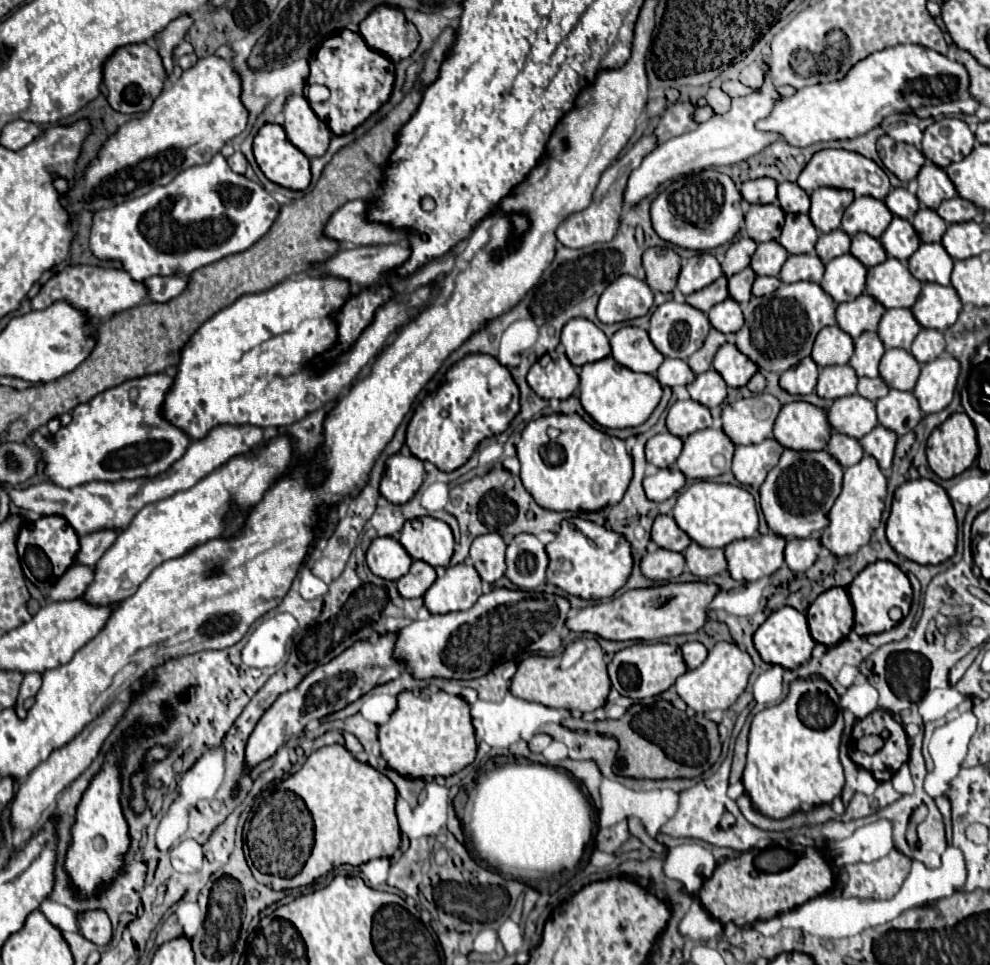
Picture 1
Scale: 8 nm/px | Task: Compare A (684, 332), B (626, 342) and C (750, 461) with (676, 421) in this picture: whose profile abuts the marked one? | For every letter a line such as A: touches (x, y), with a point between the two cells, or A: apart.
A: apart
B: apart
C: apart

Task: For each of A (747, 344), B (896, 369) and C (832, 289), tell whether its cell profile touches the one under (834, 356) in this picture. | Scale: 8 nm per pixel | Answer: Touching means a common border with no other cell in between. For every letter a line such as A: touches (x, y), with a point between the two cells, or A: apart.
A: touches (817, 335)
B: apart
C: apart

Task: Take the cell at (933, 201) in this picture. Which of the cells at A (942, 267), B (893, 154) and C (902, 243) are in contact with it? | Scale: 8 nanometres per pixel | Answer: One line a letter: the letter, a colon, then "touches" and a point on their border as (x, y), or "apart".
A: apart
B: touches (920, 168)
C: apart

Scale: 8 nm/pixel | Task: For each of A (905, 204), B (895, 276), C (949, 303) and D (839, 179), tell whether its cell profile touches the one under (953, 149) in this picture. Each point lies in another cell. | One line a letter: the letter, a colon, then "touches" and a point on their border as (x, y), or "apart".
A: apart
B: apart
C: apart
D: apart

